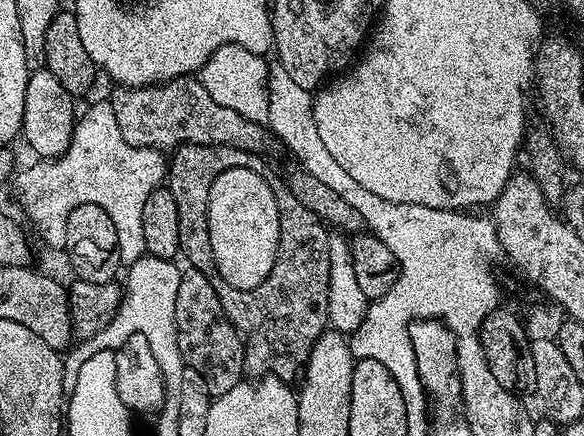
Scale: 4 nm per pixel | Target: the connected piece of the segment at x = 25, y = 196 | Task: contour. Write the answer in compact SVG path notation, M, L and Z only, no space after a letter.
M110 103L94 104L83 116L81 113L77 117L70 145L63 156L49 162L34 163L38 164L17 173L18 204L48 247L65 249L68 214L72 214L76 206L91 204L100 206L100 210L112 218L112 226L116 226L118 235L118 255L123 265L134 264L140 257L147 255L144 246L144 202L148 202L148 194L152 194L154 188L163 187L168 176L168 160L157 148L137 148L127 142L124 134L120 134L120 126L116 126L116 114Z

